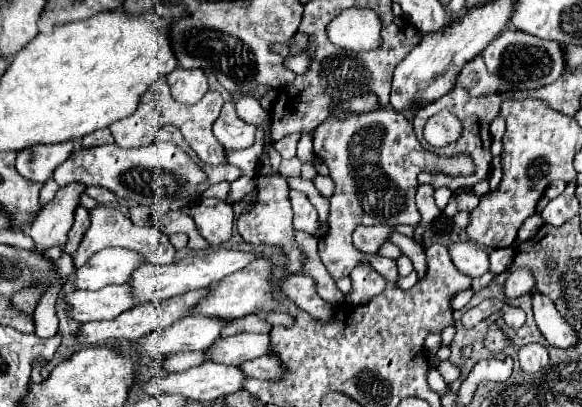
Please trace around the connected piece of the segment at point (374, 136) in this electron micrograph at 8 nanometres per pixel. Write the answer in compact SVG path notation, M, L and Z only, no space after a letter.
M371 111L353 115L349 119L337 121L329 119L319 125L313 133L313 151L319 155L329 167L329 175L335 183L335 193L329 199L331 215L329 215L329 231L318 241L318 254L321 262L327 267L333 279L349 277L351 271L360 261L367 261L386 281L396 284L397 263L395 259L381 255L365 255L355 248L352 234L361 221L373 221L373 205L385 205L383 213L379 209L377 219L381 215L385 221L421 221L415 191L417 191L417 175L421 171L435 171L449 177L471 175L475 171L475 163L471 155L435 155L431 151L423 151L419 145L413 125L403 119L397 111Z

